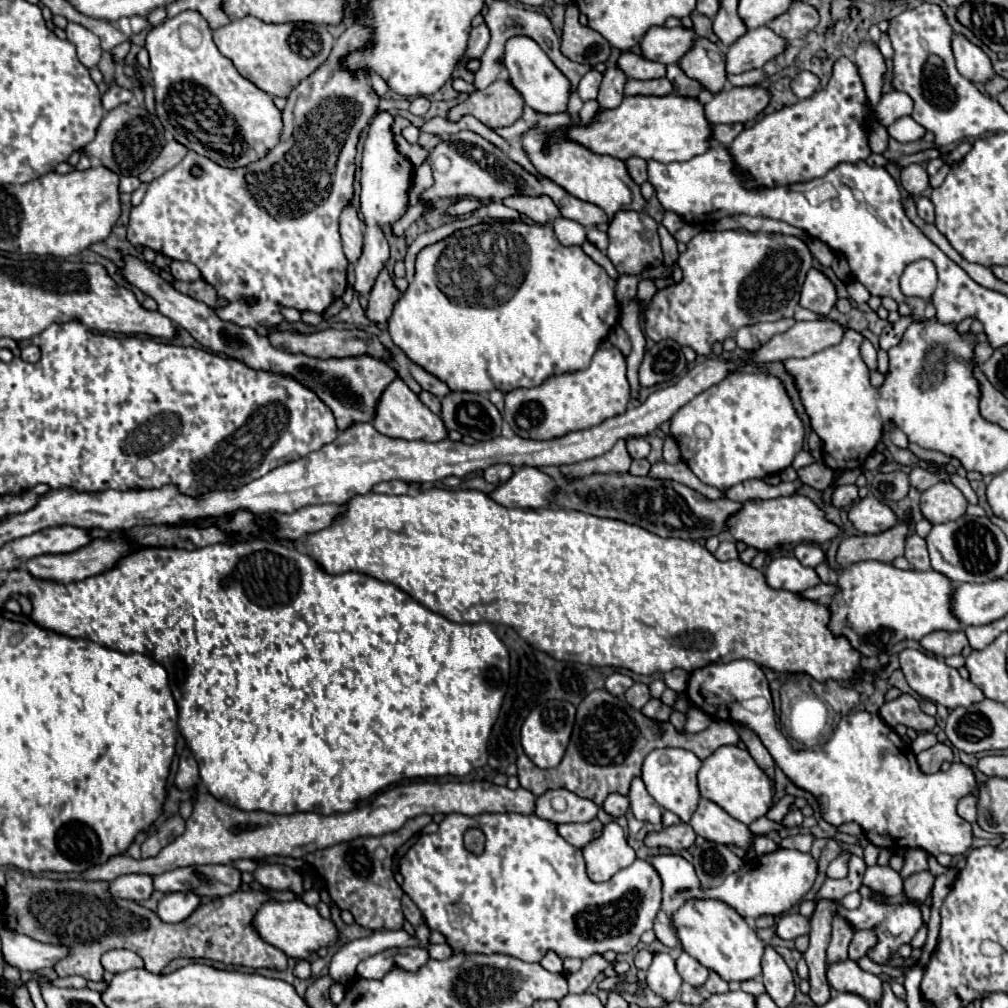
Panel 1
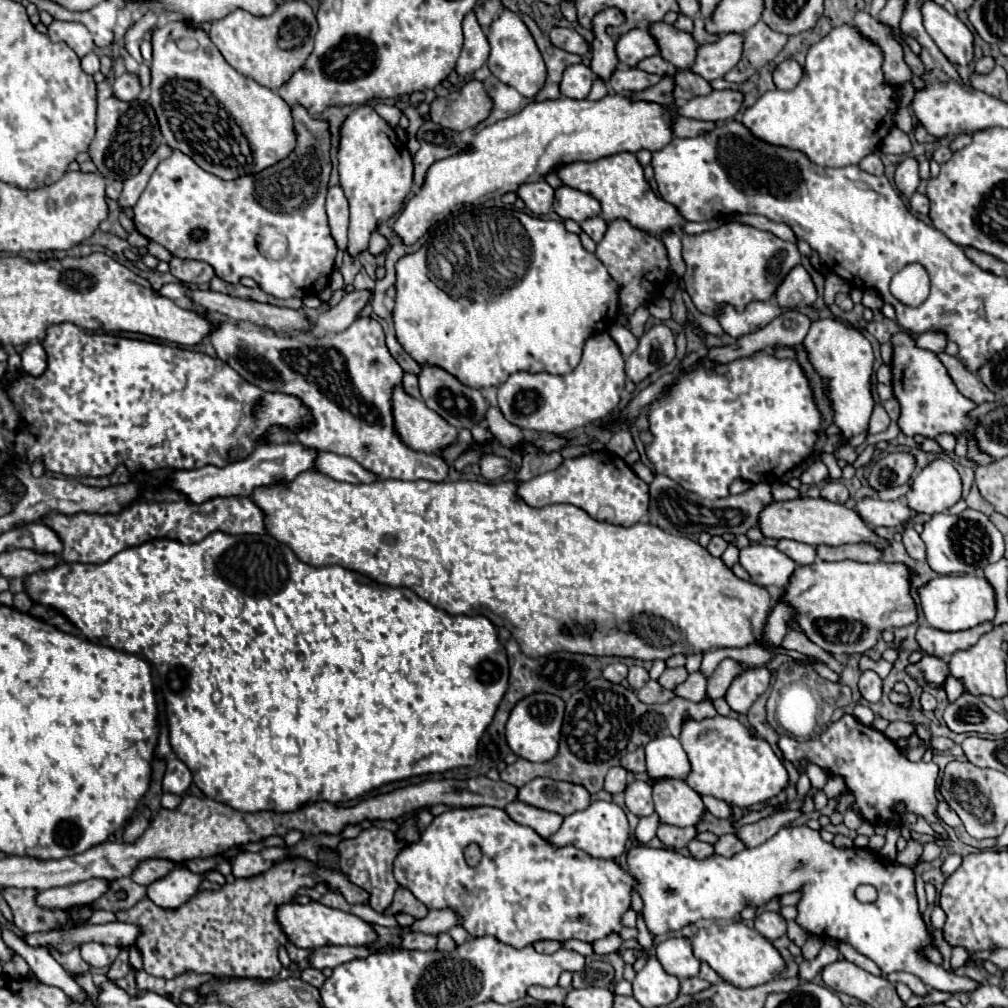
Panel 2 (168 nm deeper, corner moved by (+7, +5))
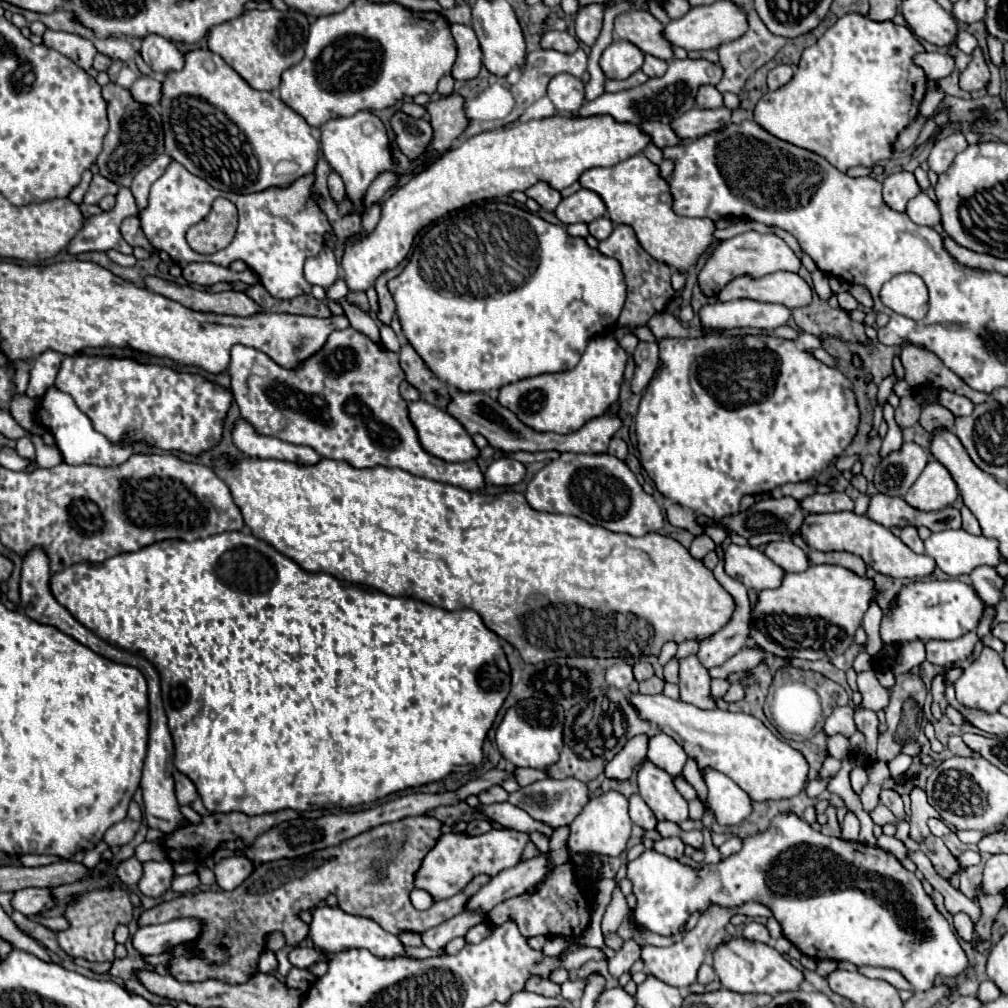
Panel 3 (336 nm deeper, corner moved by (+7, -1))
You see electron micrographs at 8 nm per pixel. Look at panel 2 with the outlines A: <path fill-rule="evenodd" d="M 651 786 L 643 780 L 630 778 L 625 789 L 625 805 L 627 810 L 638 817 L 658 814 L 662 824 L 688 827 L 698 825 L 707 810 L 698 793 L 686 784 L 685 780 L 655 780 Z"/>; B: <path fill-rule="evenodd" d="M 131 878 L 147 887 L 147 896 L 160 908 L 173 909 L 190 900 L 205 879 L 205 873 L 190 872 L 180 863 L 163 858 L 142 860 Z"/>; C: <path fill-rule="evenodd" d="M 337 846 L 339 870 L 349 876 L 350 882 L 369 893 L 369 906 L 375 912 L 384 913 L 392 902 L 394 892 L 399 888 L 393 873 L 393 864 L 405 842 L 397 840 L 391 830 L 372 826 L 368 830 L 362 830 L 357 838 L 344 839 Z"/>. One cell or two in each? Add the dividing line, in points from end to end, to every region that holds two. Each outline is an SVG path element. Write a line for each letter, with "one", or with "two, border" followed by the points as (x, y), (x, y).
A: two, border (651, 786), (651, 797), (655, 813)
B: two, border (175, 863), (172, 869), (162, 878), (156, 879), (146, 886)
C: one

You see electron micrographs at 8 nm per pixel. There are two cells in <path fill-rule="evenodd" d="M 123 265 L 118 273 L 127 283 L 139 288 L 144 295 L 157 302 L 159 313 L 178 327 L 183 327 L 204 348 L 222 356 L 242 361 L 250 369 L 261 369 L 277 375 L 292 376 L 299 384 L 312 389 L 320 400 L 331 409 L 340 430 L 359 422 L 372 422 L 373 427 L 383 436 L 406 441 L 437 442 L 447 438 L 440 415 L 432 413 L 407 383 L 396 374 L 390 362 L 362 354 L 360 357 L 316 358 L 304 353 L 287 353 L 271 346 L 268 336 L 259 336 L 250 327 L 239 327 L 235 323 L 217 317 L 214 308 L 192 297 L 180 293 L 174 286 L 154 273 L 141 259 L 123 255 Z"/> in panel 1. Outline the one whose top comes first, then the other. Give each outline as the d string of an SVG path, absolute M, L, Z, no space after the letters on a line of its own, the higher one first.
M123 255L123 265L118 273L127 283L139 288L144 295L157 302L159 313L178 327L183 327L204 348L222 356L242 361L250 369L261 369L277 375L292 376L299 384L312 389L320 400L331 409L340 430L359 422L373 422L375 406L381 393L396 377L396 369L390 362L362 354L360 357L316 358L304 353L287 353L271 346L268 336L259 336L250 327L239 327L235 323L217 317L214 308L192 297L180 293L174 286L154 273L141 259L133 255Z
M398 374L379 396L372 425L379 433L383 433L383 436L398 440L437 442L448 437L448 429L441 416L432 413Z

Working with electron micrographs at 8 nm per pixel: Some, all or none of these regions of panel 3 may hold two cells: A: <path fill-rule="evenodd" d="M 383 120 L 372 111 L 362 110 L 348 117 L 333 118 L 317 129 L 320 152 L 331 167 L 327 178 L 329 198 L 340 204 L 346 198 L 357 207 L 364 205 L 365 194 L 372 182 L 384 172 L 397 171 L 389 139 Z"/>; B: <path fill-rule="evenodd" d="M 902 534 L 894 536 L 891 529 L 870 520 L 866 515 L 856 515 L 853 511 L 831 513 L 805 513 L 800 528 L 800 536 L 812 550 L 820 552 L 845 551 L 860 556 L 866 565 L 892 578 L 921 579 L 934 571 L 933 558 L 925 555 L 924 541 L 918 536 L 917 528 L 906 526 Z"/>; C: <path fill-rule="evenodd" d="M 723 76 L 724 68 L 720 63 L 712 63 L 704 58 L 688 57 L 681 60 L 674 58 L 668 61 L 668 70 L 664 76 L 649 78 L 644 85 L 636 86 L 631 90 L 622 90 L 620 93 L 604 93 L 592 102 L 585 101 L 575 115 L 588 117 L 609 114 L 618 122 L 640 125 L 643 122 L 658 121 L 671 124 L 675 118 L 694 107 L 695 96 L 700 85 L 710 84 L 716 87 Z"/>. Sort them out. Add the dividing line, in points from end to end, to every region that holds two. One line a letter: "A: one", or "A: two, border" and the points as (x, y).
A: two, border (331, 171), (333, 170), (343, 181), (346, 197)
B: two, border (899, 536), (915, 553), (924, 554)
C: one

